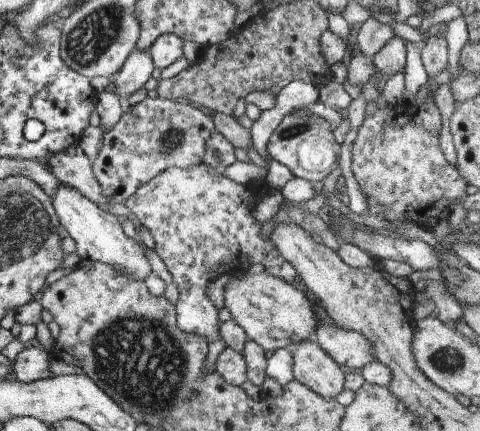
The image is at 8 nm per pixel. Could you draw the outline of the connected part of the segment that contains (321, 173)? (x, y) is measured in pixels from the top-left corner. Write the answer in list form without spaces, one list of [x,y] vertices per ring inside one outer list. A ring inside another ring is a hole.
[[[288,114],[270,136],[266,146],[268,156],[288,167],[294,177],[322,182],[339,167],[341,146],[334,140],[333,129],[333,124],[321,116]]]

